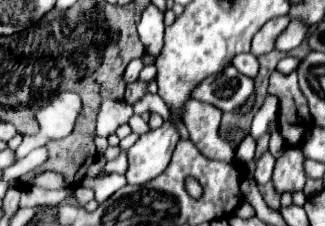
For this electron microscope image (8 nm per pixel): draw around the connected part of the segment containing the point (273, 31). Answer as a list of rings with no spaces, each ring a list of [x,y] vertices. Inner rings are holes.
[[[286,16],[268,20],[268,24],[264,24],[264,28],[252,38],[250,52],[254,56],[260,56],[260,54],[266,54],[266,52],[274,50],[274,40],[276,40],[278,32],[282,32],[286,26],[288,26],[288,18]]]

